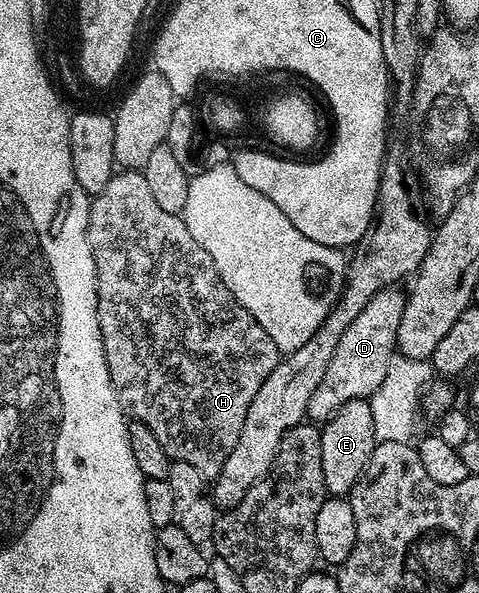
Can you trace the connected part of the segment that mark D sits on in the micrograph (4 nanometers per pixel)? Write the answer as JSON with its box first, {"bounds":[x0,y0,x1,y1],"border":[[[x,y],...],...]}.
{"bounds":[308,287,406,423],"border":[[[390,287],[379,291],[355,315],[355,323],[339,335],[339,343],[331,355],[331,363],[327,363],[327,371],[323,371],[323,383],[315,387],[309,400],[308,420],[313,423],[324,423],[335,416],[343,403],[355,399],[369,399],[380,391],[380,385],[386,378],[388,364],[397,349],[397,328],[399,319],[403,319],[403,307],[406,294],[400,288]]]}

